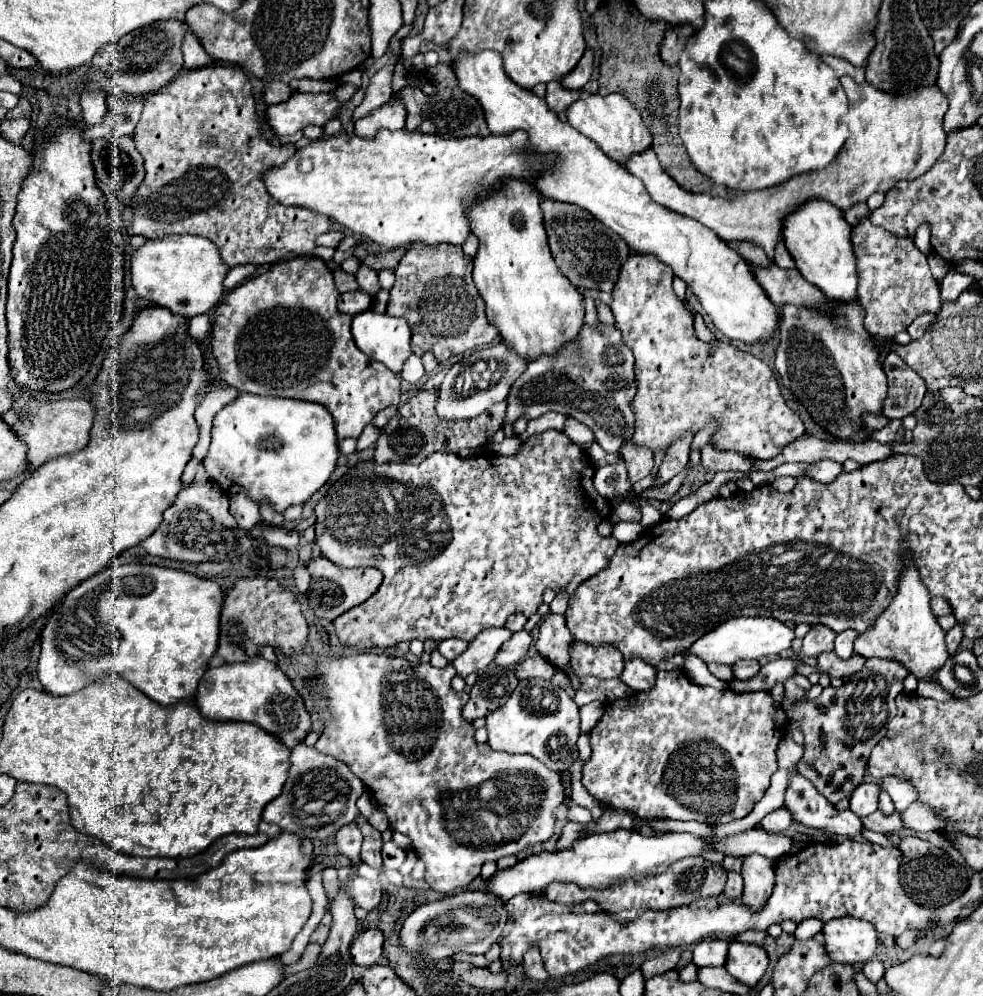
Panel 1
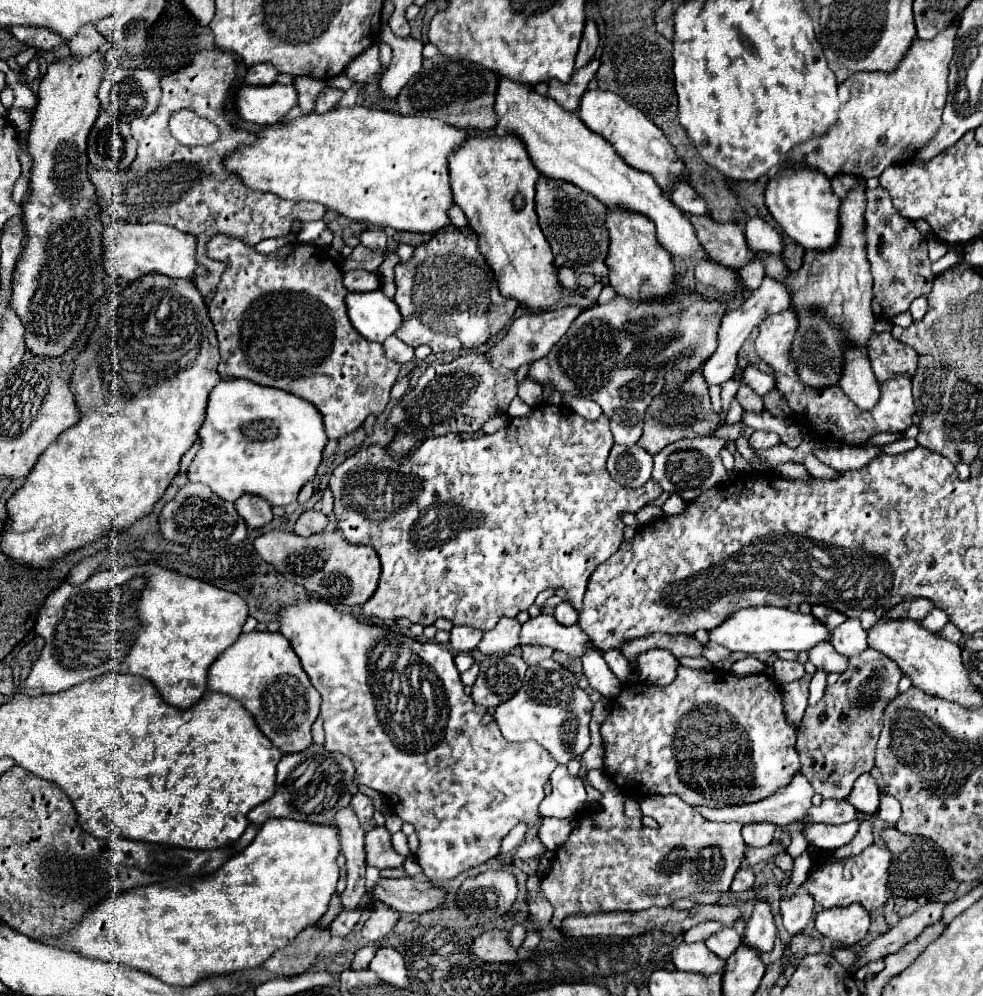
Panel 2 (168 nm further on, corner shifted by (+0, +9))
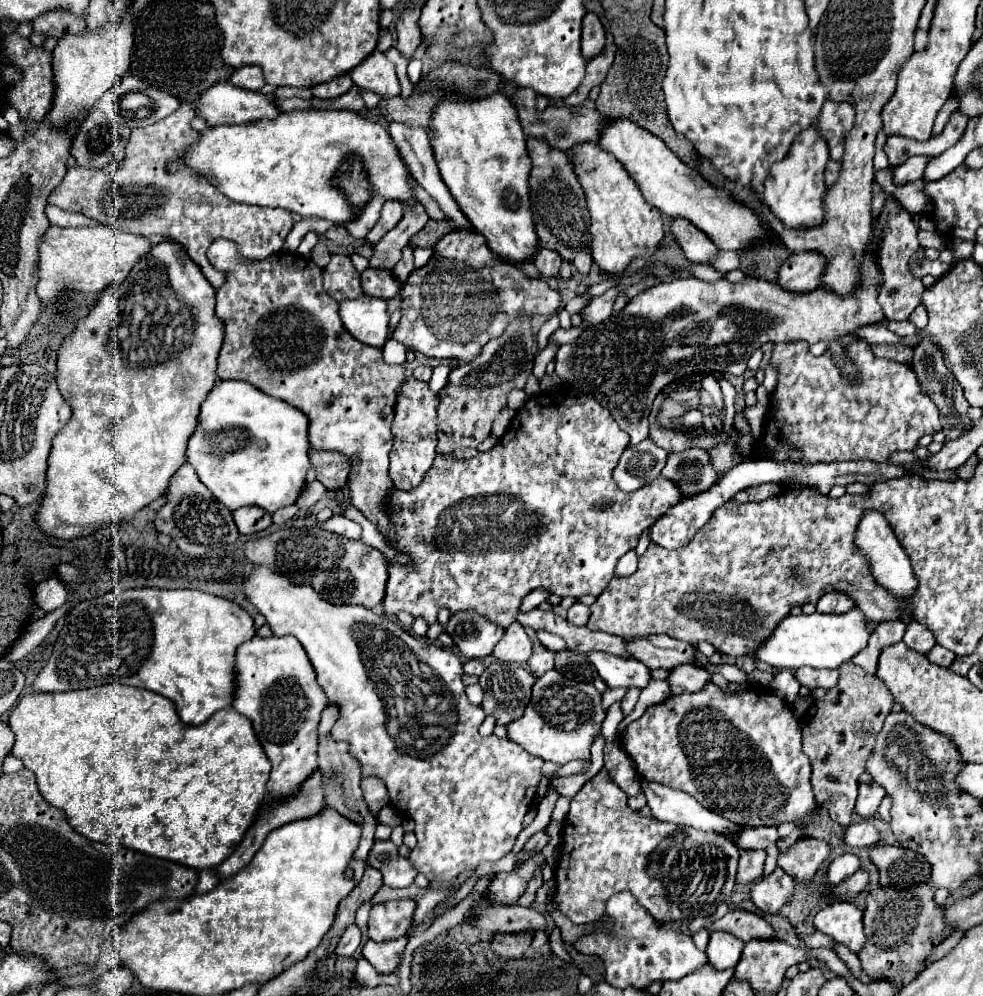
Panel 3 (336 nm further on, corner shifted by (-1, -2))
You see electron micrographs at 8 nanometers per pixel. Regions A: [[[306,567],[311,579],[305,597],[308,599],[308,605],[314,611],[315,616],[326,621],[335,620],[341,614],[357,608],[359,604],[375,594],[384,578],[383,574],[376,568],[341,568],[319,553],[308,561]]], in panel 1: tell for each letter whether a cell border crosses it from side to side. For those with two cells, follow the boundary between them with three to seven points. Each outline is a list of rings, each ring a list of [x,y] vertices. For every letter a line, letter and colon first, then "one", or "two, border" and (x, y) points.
A: one

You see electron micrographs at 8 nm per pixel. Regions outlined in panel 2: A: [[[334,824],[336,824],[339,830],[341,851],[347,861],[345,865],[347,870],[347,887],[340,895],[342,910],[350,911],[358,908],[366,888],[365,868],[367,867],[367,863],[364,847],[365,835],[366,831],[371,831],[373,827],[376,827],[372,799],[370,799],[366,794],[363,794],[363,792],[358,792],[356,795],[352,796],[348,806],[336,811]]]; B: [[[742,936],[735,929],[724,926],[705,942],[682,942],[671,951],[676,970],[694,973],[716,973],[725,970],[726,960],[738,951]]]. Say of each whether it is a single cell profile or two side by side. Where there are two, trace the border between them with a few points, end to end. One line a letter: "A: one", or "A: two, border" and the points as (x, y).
A: two, border (349, 804), (351, 810), (358, 818), (360, 826), (365, 831)
B: two, border (704, 942), (708, 950), (725, 962)

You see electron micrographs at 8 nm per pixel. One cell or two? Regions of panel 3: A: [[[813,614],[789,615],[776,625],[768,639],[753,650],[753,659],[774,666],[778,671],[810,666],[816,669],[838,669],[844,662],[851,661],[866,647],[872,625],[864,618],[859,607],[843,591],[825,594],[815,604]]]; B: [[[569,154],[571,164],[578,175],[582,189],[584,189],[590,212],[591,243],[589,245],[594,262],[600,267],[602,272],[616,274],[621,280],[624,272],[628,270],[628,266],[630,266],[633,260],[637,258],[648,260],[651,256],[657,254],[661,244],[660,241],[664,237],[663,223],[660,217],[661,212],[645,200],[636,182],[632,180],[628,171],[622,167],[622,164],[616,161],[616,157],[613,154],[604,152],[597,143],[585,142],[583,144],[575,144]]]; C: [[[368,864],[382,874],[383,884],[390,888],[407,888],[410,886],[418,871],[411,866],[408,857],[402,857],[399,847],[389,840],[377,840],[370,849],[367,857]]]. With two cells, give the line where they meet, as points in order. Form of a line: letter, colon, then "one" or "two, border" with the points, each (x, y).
A: two, border (853, 607), (845, 613), (839, 614), (816, 612)
B: one
C: one

